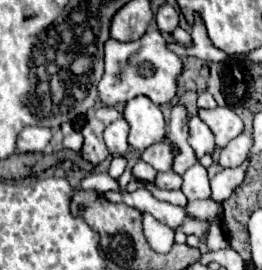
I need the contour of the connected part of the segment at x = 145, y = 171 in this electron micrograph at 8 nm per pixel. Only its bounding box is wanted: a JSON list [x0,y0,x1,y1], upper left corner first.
[132,160,156,180]

